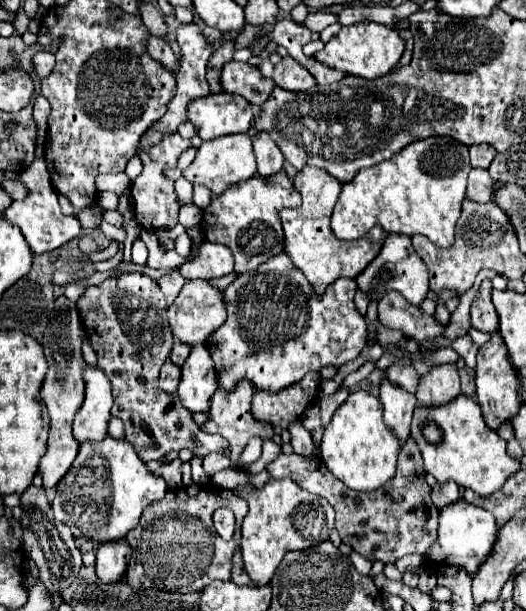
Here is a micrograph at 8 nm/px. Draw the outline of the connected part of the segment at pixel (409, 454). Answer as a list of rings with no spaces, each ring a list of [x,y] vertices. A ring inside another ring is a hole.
[[[409,437],[401,447],[395,477],[371,493],[351,491],[349,487],[339,483],[339,479],[335,479],[331,471],[327,471],[323,459],[307,459],[297,453],[281,453],[273,463],[267,465],[267,471],[271,479],[291,477],[303,489],[323,495],[337,513],[335,529],[339,531],[341,541],[351,545],[355,553],[363,555],[369,561],[395,563],[409,553],[425,555],[437,539],[439,511],[429,499],[431,487],[425,481],[423,459],[413,437]]]

